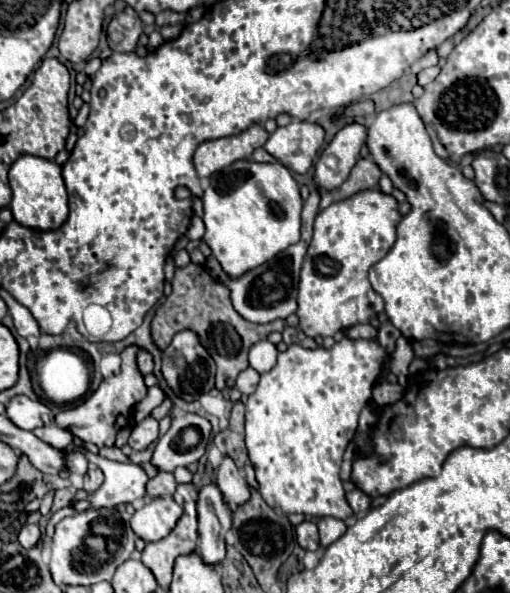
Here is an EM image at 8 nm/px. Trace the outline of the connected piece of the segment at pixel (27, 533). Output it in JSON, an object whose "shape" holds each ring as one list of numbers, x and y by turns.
{"shape":[[31,523,23,525,21,531,19,531,19,537,17,537,17,541,19,541,25,549,35,547,35,545,39,543,39,539,41,539,41,531,39,531,37,525,31,525]]}

